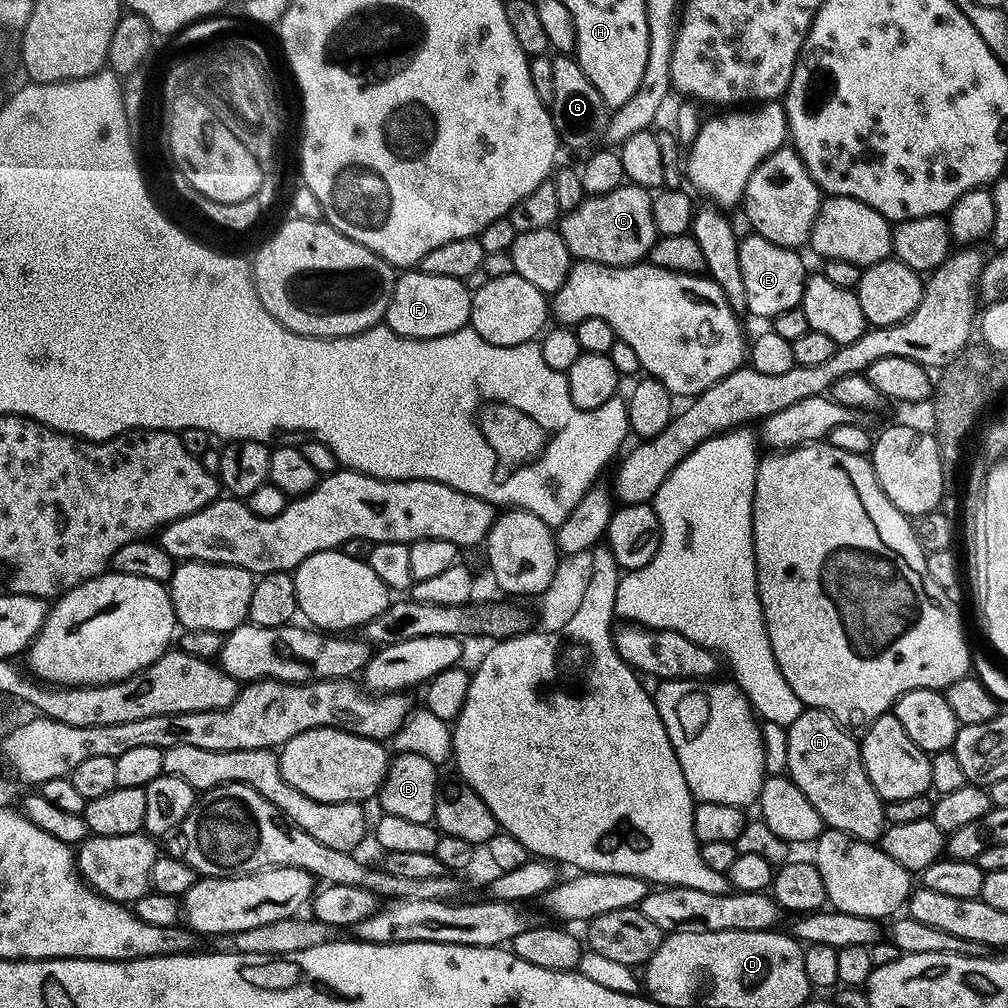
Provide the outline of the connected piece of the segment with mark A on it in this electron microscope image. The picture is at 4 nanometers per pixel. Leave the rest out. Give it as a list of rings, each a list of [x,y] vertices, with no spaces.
[[[805,707],[804,713],[787,725],[786,732],[786,775],[796,783],[798,790],[802,790],[802,794],[806,794],[810,806],[818,810],[825,825],[860,840],[879,841],[886,827],[885,801],[876,793],[866,774],[857,737],[852,737],[855,735],[829,712],[810,707]]]

